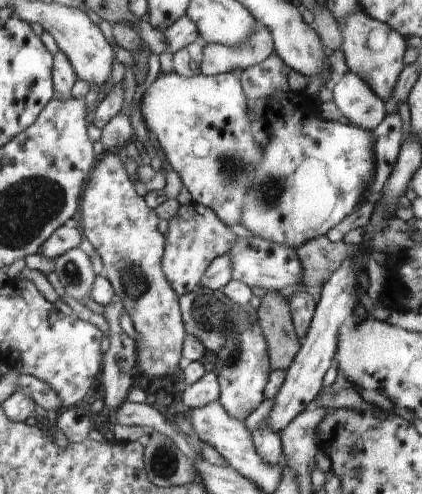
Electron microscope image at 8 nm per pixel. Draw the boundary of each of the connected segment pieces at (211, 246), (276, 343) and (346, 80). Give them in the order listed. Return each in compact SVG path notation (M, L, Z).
M192 200L180 205L177 215L168 221L165 232L165 252L161 258L161 267L170 286L180 297L200 286L201 278L216 257L221 257L233 248L236 240L234 233L223 223L210 207L202 206Z
M268 290L256 309L256 315L257 325L268 343L272 370L287 371L301 347L288 300L278 291Z
M346 74L333 86L333 101L353 125L374 130L388 116L385 102L357 74Z

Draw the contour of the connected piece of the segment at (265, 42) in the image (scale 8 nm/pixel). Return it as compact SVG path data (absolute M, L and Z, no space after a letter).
M256 19L250 34L237 45L206 43L203 46L199 69L203 75L210 76L232 73L233 70L243 71L260 64L274 52L274 41L270 30Z

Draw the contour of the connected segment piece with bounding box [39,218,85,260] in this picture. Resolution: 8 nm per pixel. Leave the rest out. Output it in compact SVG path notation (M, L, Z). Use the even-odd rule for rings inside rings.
M74 218L70 222L74 222L74 224L70 226L66 222L66 226L62 225L44 242L39 252L40 255L50 260L56 260L61 254L68 253L69 250L78 249L78 246L82 246L85 234L82 230L78 230L78 222Z

